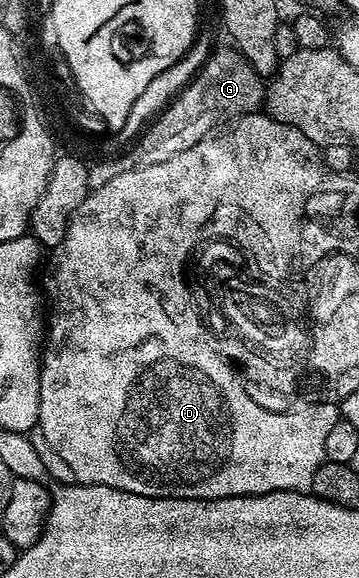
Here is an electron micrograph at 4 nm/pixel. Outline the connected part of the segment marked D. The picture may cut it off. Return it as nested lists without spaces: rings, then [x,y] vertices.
[[[256,111],[238,118],[226,131],[202,137],[196,145],[189,147],[189,151],[181,151],[181,155],[173,155],[173,159],[165,159],[165,163],[142,165],[139,169],[117,175],[117,179],[109,179],[105,187],[92,189],[81,207],[77,207],[65,239],[54,250],[51,274],[47,277],[51,317],[49,313],[45,344],[41,349],[37,429],[45,435],[49,447],[53,447],[53,451],[69,463],[78,484],[104,485],[146,497],[176,497],[194,501],[310,490],[313,474],[327,460],[325,438],[329,436],[333,423],[341,419],[340,406],[336,402],[334,405],[331,401],[320,400],[307,409],[307,413],[275,417],[275,413],[263,413],[259,405],[251,405],[251,401],[243,397],[243,389],[235,385],[235,377],[227,373],[227,365],[219,365],[219,361],[215,361],[215,353],[203,345],[203,337],[199,337],[199,309],[203,309],[203,305],[255,305],[255,293],[279,293],[279,289],[239,289],[239,253],[247,253],[247,249],[243,249],[243,245],[247,245],[243,237],[251,237],[251,233],[243,233],[243,229],[251,225],[251,217],[247,217],[247,213],[259,213],[259,221],[267,221],[267,213],[299,213],[299,201],[287,201],[285,198],[311,193],[315,184],[323,181],[325,166],[319,153],[322,153],[320,146],[305,139],[301,131]]]

